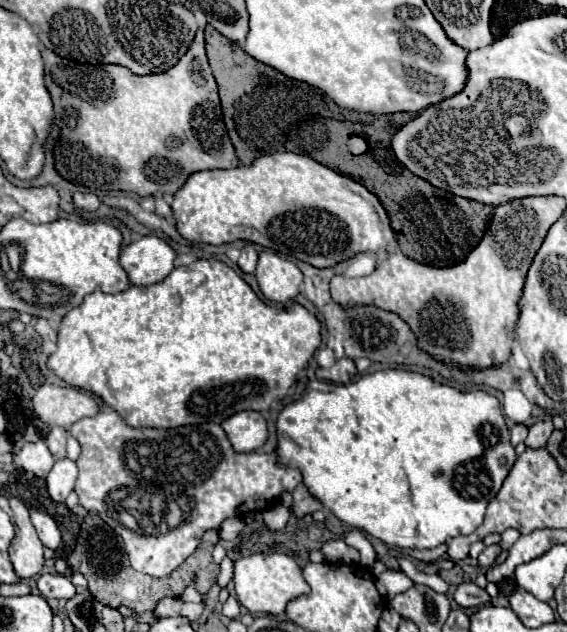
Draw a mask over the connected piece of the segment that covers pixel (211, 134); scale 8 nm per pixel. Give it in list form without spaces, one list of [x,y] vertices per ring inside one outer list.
[[[205,22],[199,26],[187,54],[171,70],[149,76],[135,76],[125,66],[115,64],[79,64],[59,58],[47,48],[41,50],[45,60],[45,84],[55,104],[55,122],[61,128],[61,140],[57,142],[53,154],[57,172],[63,178],[103,192],[125,190],[139,196],[173,196],[185,180],[199,170],[239,166],[239,158],[223,122],[217,82],[205,56],[203,30]]]

